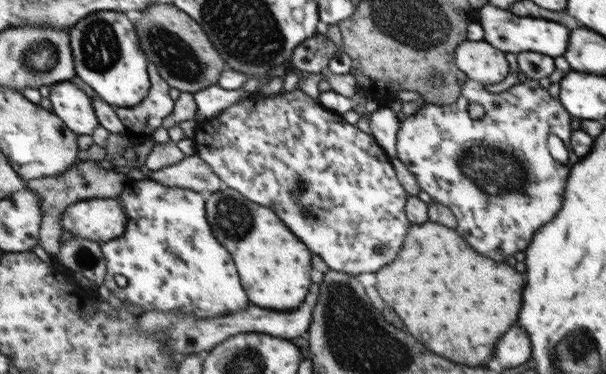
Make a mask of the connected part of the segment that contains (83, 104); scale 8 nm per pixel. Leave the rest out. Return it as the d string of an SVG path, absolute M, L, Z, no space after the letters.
M64 81L52 85L49 98L54 112L77 135L91 135L98 127L98 118L94 114L90 98L74 83Z

